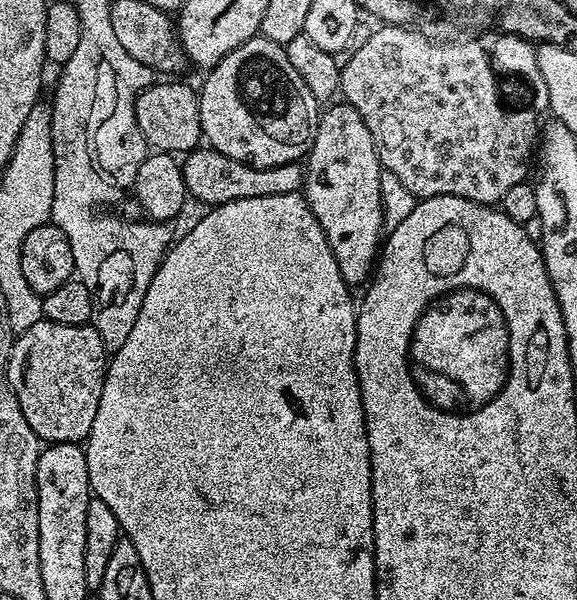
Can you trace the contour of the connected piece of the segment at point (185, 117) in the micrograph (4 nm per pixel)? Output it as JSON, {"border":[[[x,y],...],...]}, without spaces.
{"border":[[[181,79],[161,80],[149,85],[135,99],[135,123],[139,123],[139,131],[143,131],[143,139],[152,152],[188,155],[203,141],[201,98],[194,86],[192,89],[177,81]]]}

